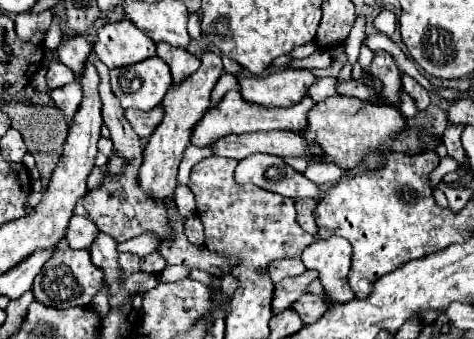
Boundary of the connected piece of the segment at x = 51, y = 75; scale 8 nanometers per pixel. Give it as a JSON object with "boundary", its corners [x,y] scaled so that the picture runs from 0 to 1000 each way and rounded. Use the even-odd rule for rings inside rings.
{"boundary":[[[124,174],[120,180],[103,180],[103,192],[99,192],[99,251],[103,251],[103,263],[141,251],[150,239],[158,239],[158,221],[141,192],[129,192]]]}

